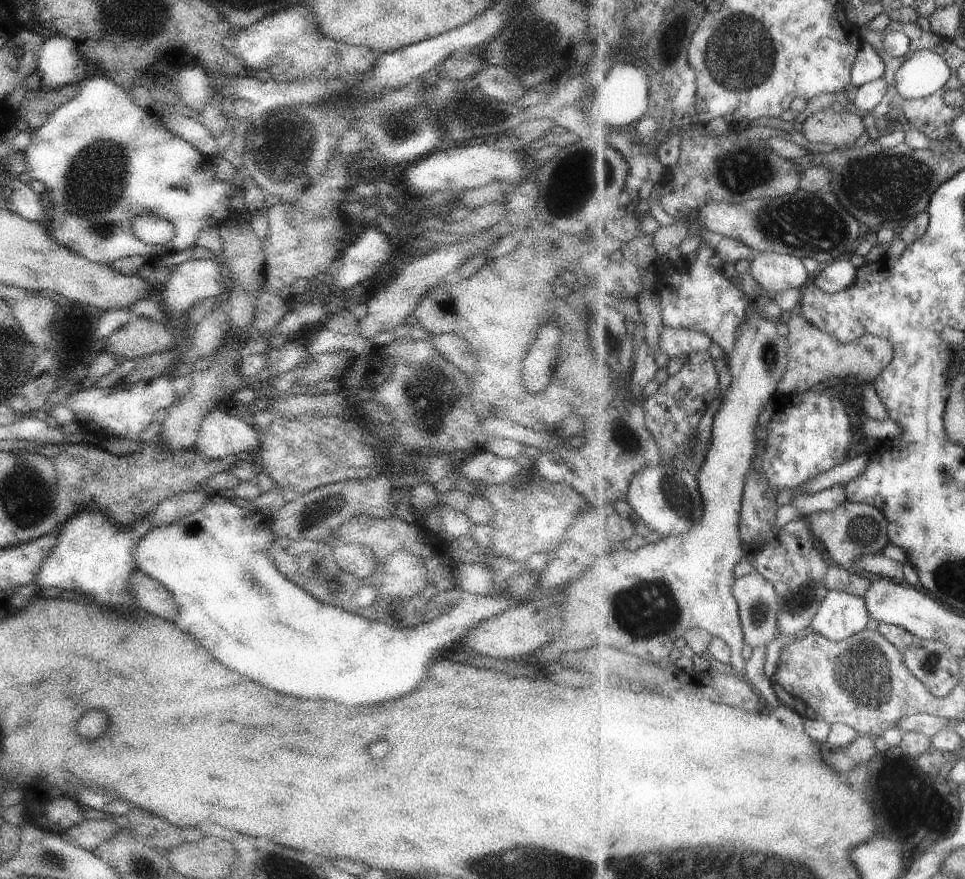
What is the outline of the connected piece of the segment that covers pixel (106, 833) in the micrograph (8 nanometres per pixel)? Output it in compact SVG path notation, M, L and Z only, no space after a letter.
M110 816L104 820L85 819L81 824L62 833L61 836L65 842L95 853L104 842L114 839L119 830L116 820Z

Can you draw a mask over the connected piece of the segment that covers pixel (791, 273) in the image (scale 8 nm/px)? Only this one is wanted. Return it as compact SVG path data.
M760 252L757 257L751 259L748 272L760 284L762 294L771 290L781 293L796 288L805 289L813 281L808 268L806 268L805 259L784 253Z

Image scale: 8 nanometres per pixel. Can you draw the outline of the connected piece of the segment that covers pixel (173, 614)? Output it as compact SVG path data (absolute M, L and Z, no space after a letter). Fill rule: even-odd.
M139 569L135 571L131 581L133 582L134 600L138 607L170 623L179 621L179 611L174 596L166 586L162 585L162 582L157 582Z

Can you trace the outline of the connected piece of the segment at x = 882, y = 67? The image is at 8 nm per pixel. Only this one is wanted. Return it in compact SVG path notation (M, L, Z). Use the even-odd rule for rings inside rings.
M864 43L853 69L853 85L860 89L870 82L882 79L887 72L884 58L870 44Z

